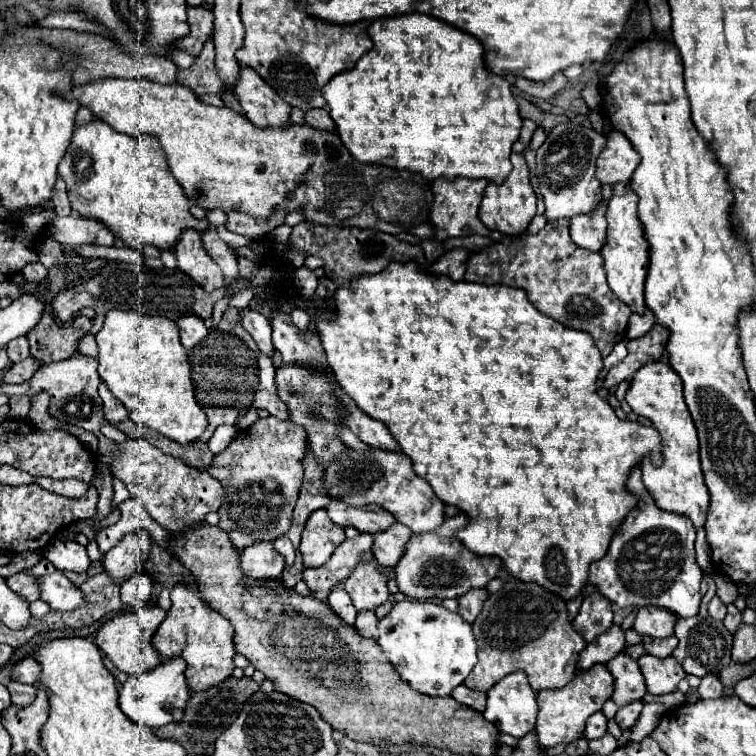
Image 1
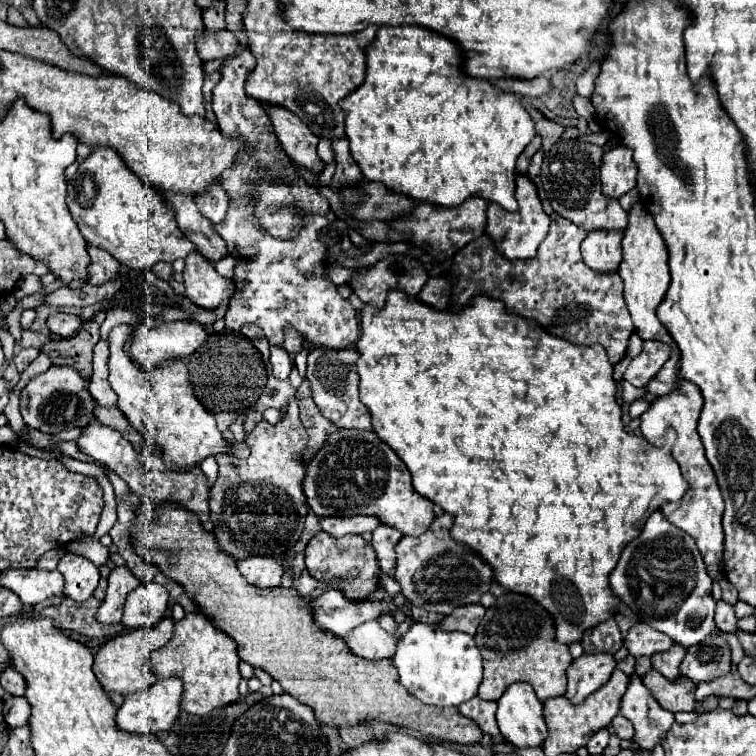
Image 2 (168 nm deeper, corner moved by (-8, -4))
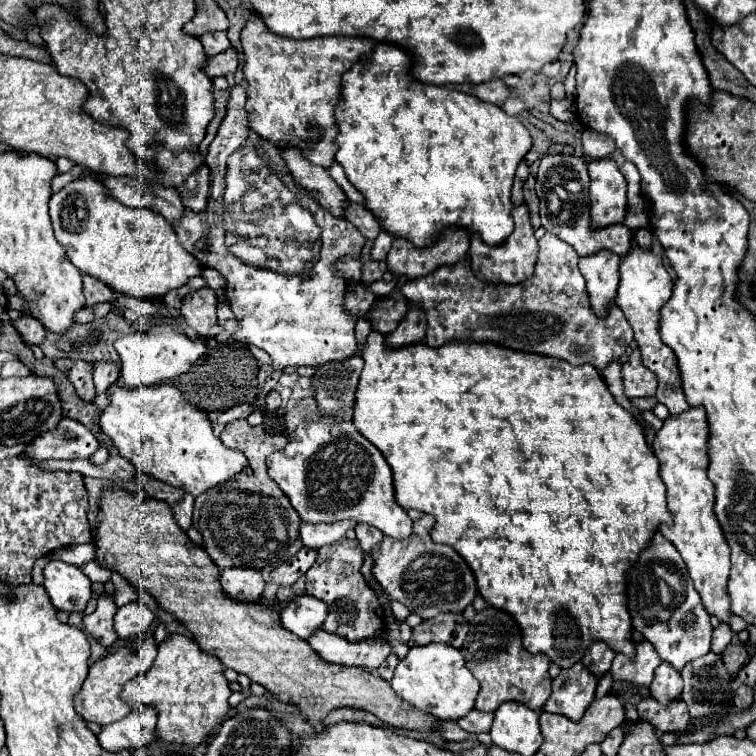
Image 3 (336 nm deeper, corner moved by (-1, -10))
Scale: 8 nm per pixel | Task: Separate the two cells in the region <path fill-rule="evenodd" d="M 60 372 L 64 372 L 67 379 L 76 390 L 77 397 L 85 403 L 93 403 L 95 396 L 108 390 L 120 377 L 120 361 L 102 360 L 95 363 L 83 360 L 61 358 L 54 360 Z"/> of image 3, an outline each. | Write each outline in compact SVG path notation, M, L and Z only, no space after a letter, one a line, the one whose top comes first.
M61 358L54 360L54 364L60 372L65 373L69 382L73 384L77 397L85 403L93 403L98 393L94 386L93 363Z
M102 360L93 363L94 386L98 394L108 390L120 377L120 361Z

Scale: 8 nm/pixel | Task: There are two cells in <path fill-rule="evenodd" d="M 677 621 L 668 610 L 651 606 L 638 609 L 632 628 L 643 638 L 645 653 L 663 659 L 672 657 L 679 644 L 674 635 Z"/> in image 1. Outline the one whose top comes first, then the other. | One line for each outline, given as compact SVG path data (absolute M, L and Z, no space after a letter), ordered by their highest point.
M647 607L638 609L632 628L641 638L669 638L674 635L678 619L666 609Z
M675 635L663 639L652 639L650 637L643 638L645 653L661 659L672 657L678 644L678 639L675 638Z

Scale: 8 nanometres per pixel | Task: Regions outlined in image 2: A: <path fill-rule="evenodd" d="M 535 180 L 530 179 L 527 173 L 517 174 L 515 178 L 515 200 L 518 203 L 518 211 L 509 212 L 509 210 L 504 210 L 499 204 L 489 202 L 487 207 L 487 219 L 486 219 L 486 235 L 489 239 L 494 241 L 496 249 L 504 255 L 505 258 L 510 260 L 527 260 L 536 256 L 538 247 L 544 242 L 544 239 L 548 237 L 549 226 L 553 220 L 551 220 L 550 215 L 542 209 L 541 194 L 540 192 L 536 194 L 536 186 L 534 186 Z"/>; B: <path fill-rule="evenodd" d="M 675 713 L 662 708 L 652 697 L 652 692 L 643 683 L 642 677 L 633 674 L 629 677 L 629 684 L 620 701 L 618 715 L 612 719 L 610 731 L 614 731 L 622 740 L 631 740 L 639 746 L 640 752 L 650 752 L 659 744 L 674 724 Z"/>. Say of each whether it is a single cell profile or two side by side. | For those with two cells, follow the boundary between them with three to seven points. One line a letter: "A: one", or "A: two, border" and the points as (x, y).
A: one
B: two, border (618, 713), (623, 715), (632, 724), (633, 740)

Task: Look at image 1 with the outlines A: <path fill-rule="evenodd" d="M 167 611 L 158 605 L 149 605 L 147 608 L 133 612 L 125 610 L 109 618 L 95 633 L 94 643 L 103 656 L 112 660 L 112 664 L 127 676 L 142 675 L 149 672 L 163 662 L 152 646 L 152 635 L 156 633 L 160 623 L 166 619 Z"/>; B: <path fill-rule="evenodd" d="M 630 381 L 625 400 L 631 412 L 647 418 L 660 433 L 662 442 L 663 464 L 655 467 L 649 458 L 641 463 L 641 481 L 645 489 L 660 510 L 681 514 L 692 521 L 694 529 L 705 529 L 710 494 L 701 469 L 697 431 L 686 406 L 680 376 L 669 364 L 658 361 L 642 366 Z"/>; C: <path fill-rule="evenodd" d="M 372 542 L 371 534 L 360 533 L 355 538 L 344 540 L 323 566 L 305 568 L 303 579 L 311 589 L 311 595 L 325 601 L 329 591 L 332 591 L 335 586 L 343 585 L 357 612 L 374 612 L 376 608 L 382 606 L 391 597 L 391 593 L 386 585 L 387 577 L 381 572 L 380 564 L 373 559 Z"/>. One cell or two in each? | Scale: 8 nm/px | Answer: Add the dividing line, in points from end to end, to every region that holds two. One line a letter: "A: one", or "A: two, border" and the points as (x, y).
A: one
B: one
C: two, border (372, 559), (361, 562), (343, 584)

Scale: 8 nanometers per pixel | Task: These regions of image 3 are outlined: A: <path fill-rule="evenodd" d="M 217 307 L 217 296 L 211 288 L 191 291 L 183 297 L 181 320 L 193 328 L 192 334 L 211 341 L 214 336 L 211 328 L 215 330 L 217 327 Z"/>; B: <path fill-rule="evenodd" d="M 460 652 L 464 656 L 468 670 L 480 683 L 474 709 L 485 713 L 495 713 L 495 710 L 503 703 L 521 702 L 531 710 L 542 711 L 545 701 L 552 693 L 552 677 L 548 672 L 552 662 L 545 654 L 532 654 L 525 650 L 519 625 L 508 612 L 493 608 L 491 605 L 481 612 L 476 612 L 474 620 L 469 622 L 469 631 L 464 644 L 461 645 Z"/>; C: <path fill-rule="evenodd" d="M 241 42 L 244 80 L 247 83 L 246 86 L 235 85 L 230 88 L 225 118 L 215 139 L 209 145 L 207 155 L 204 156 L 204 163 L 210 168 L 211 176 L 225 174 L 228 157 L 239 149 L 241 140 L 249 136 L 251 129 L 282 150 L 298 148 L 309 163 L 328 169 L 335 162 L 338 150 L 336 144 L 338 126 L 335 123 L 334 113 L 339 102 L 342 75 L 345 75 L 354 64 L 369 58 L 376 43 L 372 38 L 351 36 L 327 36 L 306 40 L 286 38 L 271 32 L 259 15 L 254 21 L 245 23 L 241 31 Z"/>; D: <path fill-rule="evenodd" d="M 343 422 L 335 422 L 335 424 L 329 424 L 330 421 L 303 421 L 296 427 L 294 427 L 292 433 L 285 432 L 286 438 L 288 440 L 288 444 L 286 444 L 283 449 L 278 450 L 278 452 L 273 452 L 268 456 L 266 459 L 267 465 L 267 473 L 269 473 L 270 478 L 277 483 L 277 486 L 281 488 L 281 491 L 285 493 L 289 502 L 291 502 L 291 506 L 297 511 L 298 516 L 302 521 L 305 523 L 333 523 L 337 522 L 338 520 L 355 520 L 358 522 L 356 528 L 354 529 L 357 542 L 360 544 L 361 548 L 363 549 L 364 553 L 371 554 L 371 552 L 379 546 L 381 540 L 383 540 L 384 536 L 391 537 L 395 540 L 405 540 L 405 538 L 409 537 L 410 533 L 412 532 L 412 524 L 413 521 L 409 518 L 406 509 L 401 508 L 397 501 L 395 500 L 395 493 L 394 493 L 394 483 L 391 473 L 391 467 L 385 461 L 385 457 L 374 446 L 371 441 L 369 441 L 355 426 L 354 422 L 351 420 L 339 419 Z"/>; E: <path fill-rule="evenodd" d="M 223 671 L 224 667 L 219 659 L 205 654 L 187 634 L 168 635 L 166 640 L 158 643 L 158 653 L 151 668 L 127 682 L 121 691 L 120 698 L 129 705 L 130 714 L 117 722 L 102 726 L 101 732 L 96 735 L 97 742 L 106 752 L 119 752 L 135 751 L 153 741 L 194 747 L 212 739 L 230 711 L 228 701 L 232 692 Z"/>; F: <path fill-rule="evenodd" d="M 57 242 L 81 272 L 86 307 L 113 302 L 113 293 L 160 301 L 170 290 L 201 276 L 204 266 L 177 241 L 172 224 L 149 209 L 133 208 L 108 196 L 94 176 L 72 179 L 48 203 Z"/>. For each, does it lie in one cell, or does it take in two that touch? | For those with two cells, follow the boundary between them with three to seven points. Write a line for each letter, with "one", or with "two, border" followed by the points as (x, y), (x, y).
A: one
B: one
C: two, border (245, 86), (243, 107), (248, 116), (248, 125), (251, 128)
D: two, border (358, 523), (368, 523), (384, 535)
E: two, border (130, 711), (150, 707), (156, 713), (156, 740)
F: two, border (82, 275), (87, 274), (95, 277), (113, 292)

